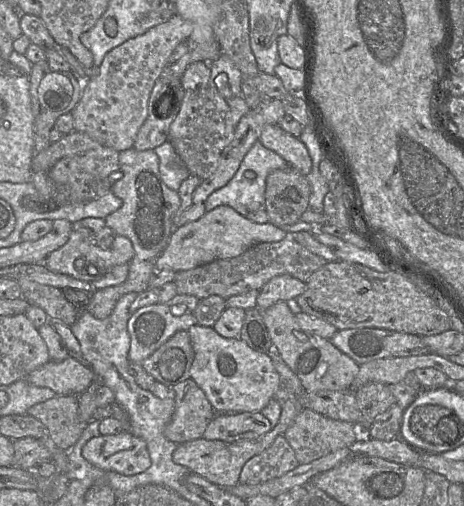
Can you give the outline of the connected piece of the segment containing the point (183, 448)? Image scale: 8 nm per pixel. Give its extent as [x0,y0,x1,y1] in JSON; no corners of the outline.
[172,397,303,489]

